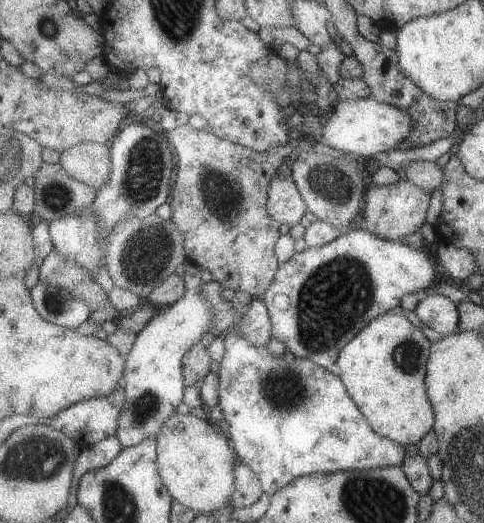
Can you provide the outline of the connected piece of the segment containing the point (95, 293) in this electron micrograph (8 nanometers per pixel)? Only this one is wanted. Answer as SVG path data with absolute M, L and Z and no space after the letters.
M54 249L43 261L40 271L39 280L66 289L73 297L86 299L94 311L110 300L110 294L102 290L86 267L68 261Z

